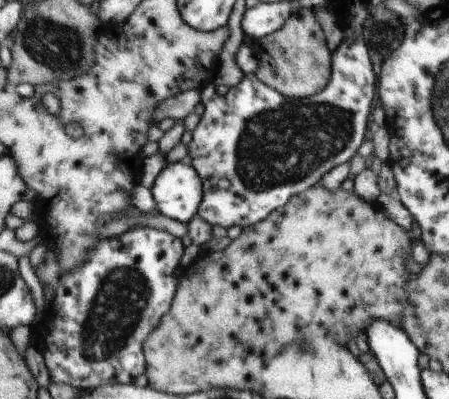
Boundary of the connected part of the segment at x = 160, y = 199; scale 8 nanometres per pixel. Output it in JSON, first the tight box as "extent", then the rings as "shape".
{"extent":[150,162,204,225],"shape":[[[189,162],[166,163],[150,189],[159,213],[188,225],[204,200],[201,174]]]}

